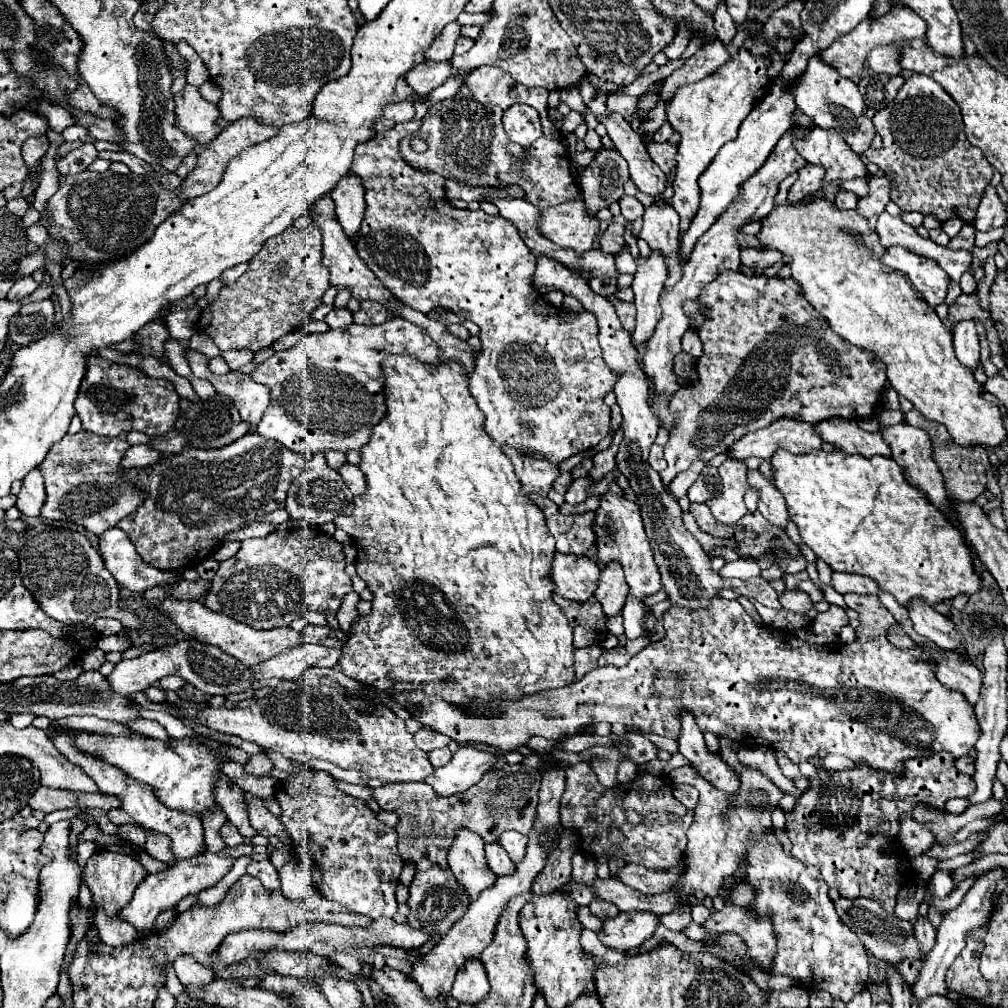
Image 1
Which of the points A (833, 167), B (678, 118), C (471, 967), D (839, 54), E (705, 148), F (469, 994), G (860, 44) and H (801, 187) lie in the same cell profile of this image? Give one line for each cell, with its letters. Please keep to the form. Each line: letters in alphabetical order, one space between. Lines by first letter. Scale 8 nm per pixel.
A
B E
C F
D G
H

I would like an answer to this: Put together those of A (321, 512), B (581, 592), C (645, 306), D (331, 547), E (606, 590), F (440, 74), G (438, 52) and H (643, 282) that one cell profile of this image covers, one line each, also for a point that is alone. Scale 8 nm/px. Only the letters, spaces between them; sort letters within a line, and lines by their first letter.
A
B
C H
D
E
F
G

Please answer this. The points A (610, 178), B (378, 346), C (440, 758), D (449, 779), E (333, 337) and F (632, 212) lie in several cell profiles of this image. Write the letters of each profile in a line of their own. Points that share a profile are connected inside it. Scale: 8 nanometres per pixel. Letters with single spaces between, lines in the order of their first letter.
A
B E
C
D
F

